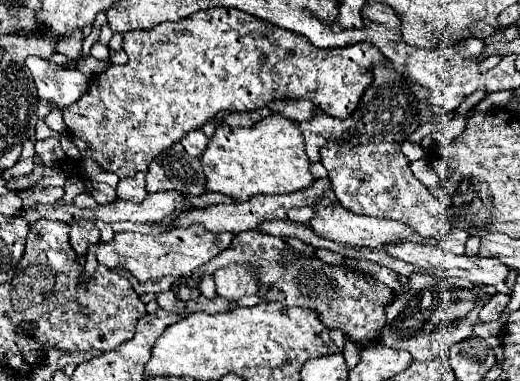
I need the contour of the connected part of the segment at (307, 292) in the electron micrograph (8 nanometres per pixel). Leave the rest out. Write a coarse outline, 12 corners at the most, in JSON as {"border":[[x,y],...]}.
{"border":[[261,229],[235,235],[197,269],[255,267],[265,301],[317,309],[367,347],[393,291],[347,267],[299,255]]}

